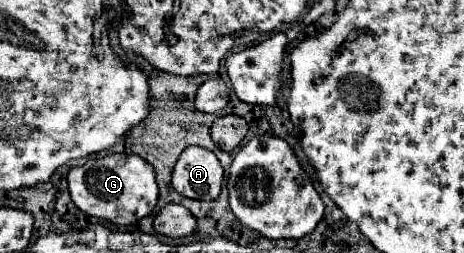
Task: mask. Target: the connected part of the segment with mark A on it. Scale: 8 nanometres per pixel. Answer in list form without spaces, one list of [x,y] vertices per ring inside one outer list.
[[[188,147],[172,171],[172,187],[190,199],[212,201],[220,195],[224,169],[218,157],[204,147]]]

